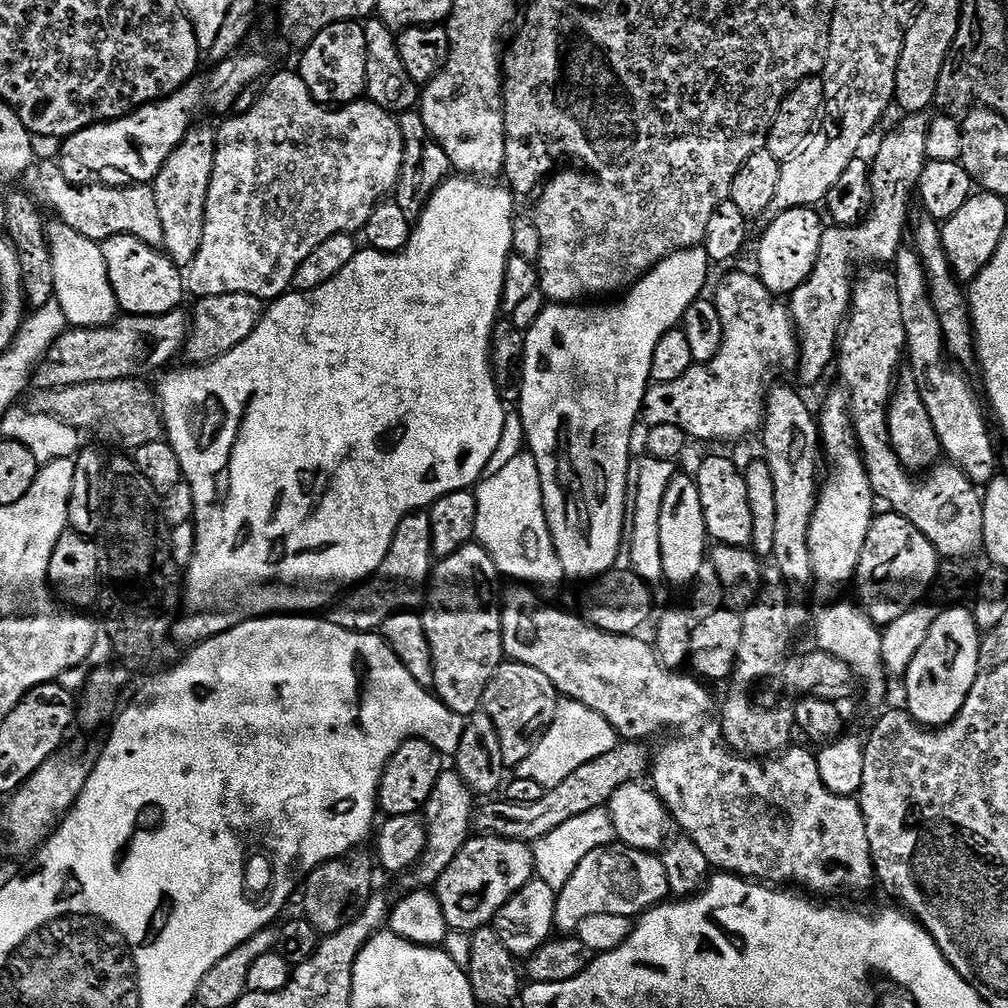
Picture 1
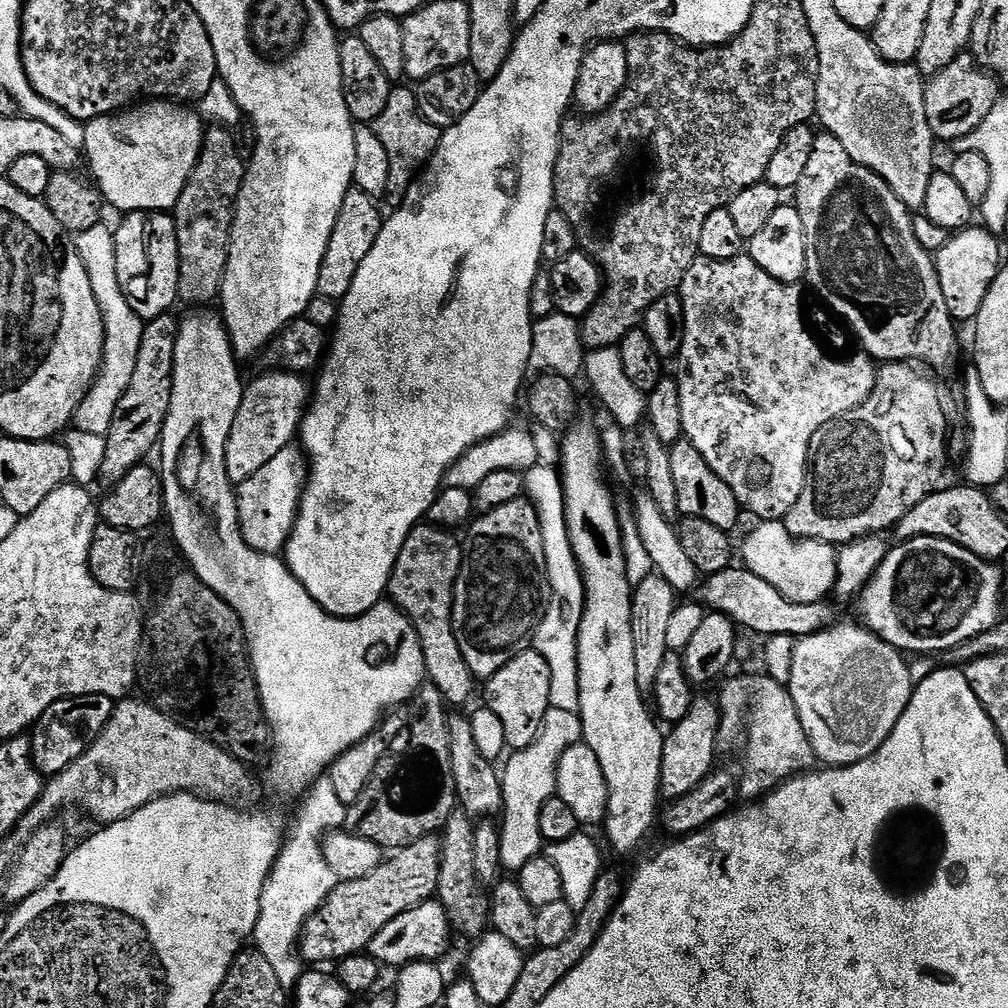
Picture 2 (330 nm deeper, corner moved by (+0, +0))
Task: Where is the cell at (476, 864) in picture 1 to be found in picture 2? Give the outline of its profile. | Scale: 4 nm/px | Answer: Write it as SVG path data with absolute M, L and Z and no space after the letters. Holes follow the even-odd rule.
M433 898L406 910L406 914L398 914L394 922L386 922L386 926L382 926L378 934L374 934L366 951L385 969L399 970L419 960L439 961L439 956L447 954L448 947L452 944L452 936L454 937L454 929L448 912L439 899Z

